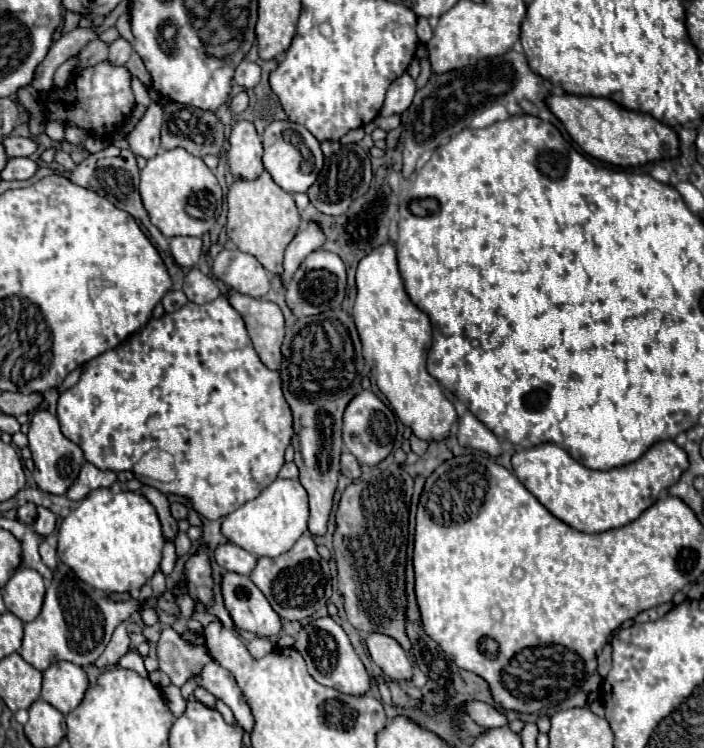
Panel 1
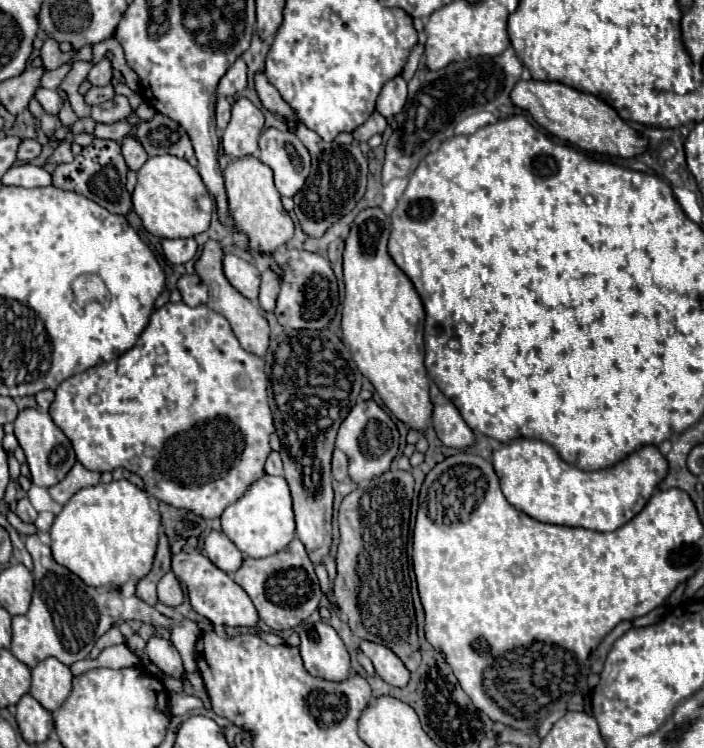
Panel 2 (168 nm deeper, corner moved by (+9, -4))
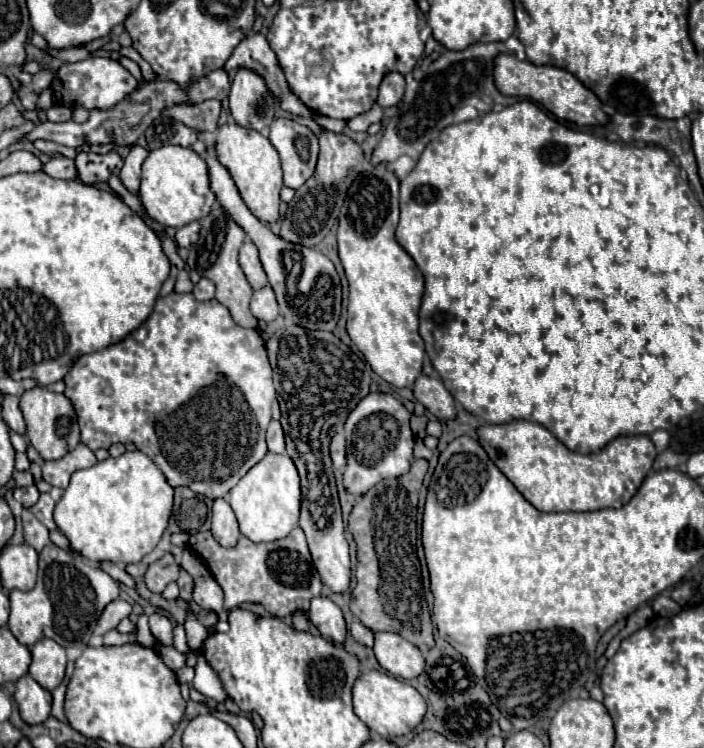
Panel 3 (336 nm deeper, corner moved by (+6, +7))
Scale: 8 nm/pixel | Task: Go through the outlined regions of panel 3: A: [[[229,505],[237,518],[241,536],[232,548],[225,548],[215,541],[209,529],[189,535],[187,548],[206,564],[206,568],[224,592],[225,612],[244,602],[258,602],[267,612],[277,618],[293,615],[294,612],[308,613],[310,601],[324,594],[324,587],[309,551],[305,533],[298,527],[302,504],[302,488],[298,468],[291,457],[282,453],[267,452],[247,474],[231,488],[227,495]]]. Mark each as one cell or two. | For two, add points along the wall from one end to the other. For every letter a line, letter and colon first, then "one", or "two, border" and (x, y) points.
A: two, border (297, 527), (284, 537), (272, 541), (255, 542), (241, 535)

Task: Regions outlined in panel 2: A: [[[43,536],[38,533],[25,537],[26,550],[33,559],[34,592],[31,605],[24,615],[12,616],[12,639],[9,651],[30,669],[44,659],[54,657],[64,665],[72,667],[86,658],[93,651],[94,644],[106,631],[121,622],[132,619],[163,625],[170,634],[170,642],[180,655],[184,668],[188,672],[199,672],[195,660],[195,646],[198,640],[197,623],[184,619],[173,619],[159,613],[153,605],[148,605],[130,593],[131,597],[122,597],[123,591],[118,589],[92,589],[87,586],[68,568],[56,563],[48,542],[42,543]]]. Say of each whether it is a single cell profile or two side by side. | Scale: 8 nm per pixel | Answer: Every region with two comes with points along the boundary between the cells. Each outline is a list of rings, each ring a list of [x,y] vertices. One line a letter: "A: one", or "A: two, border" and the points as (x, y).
A: one

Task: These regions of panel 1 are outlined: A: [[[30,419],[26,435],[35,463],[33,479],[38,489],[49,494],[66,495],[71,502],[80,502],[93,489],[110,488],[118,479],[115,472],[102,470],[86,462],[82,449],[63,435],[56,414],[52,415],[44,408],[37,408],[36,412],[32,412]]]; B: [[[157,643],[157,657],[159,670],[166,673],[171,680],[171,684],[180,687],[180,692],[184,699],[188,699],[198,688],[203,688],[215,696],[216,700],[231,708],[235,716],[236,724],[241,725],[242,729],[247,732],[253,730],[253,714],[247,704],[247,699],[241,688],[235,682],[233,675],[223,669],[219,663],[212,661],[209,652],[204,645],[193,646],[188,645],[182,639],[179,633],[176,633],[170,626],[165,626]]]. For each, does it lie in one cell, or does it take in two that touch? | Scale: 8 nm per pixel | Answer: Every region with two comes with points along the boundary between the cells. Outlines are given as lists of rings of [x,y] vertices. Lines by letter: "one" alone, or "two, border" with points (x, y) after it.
A: two, border (85, 461), (80, 467), (75, 481), (66, 490), (66, 494)
B: two, border (211, 660), (195, 673), (180, 687)

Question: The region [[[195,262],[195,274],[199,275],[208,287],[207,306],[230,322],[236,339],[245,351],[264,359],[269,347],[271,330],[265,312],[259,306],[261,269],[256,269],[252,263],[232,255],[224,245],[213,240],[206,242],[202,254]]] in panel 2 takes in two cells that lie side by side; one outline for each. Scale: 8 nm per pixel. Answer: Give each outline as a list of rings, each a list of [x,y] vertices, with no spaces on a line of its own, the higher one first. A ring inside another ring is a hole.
[[[213,240],[207,241],[203,247],[202,254],[197,261],[195,261],[195,274],[199,275],[200,279],[202,279],[208,287],[209,299],[207,306],[213,309],[213,311],[216,311],[216,313],[223,315],[228,322],[230,322],[236,339],[238,339],[238,342],[240,342],[240,345],[245,351],[264,359],[270,342],[270,325],[266,320],[263,309],[236,291],[224,276],[222,259],[225,252],[225,246],[221,245],[221,243]]]
[[[226,250],[223,256],[222,267],[224,276],[230,285],[256,306],[259,306],[261,269],[256,269],[252,263],[232,255],[229,250]]]

